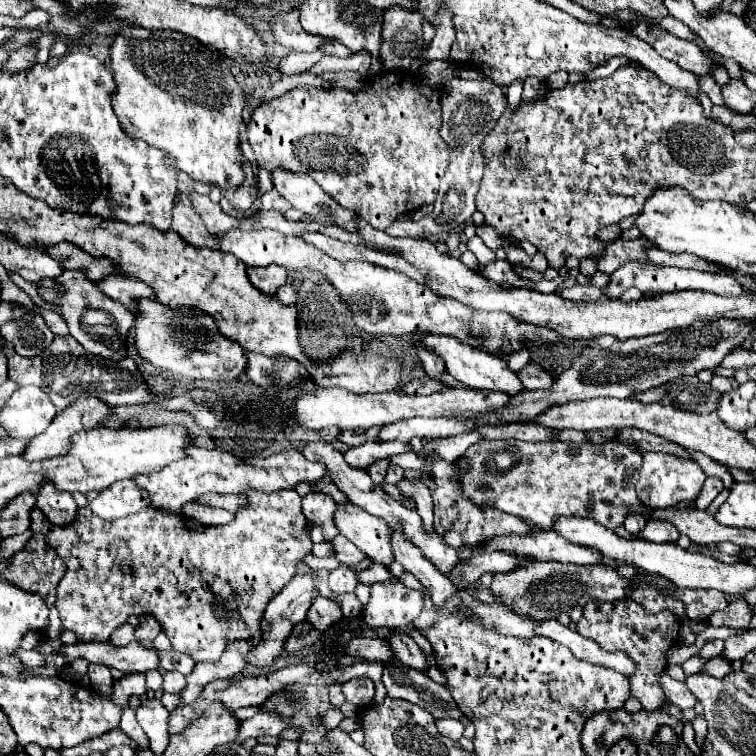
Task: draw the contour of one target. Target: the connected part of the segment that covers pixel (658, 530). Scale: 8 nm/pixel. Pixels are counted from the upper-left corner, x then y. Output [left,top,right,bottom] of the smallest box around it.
[637,521,679,543]

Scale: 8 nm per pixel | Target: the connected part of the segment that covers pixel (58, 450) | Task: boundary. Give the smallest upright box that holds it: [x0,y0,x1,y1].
[25,397,111,461]

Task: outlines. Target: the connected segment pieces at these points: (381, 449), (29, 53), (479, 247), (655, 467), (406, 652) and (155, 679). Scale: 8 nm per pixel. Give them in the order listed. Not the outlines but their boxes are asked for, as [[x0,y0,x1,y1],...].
[[344,441,411,469],[3,47,33,73],[467,237,495,263],[637,453,707,509],[389,633,427,669],[144,670,163,691]]

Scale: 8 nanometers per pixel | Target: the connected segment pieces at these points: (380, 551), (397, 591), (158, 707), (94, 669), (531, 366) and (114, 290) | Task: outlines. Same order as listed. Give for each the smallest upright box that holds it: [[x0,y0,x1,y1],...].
[[333,501,393,565],[363,579,423,629],[137,699,169,755],[87,665,113,695],[517,363,553,389],[95,273,153,313]]

